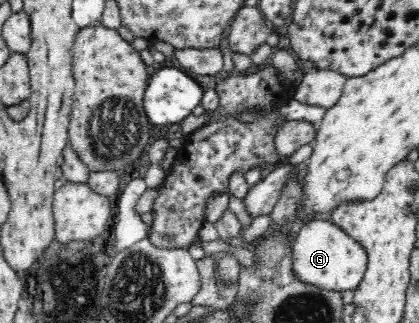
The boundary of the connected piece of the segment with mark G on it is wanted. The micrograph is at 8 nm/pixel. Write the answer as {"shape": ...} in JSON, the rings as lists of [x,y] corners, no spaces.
{"shape":[[[315,218],[298,227],[293,241],[293,272],[299,280],[328,291],[355,290],[367,269],[367,252],[355,238],[328,220]]]}

